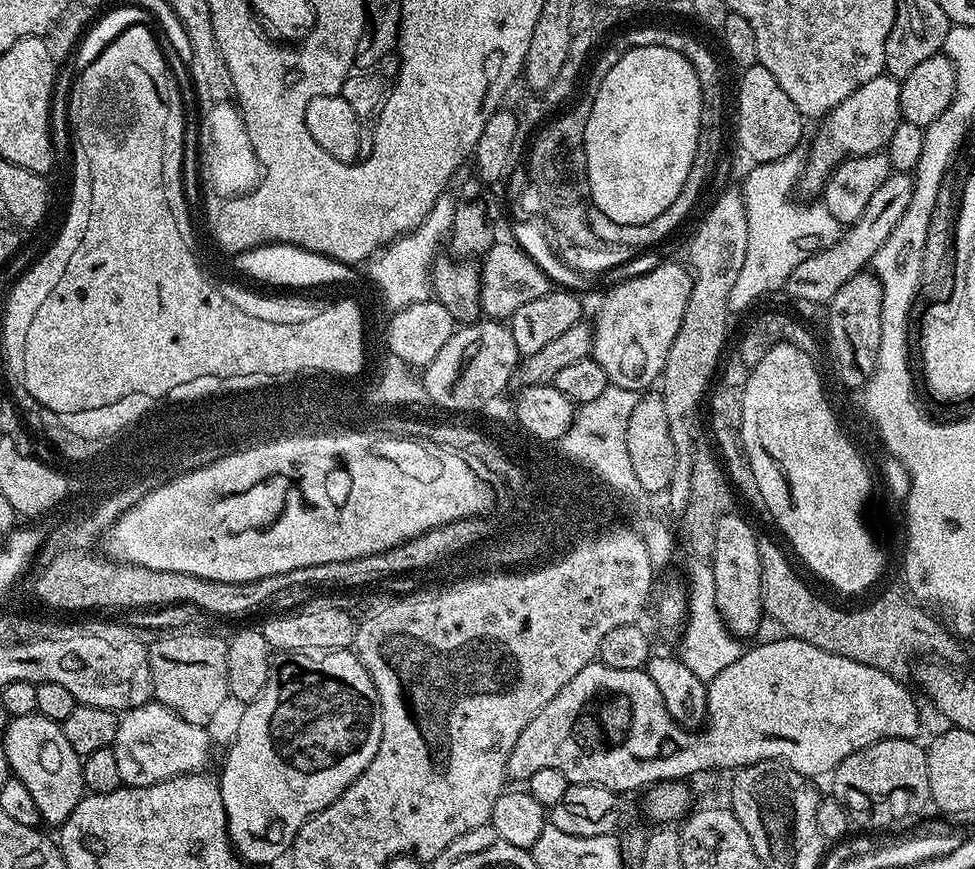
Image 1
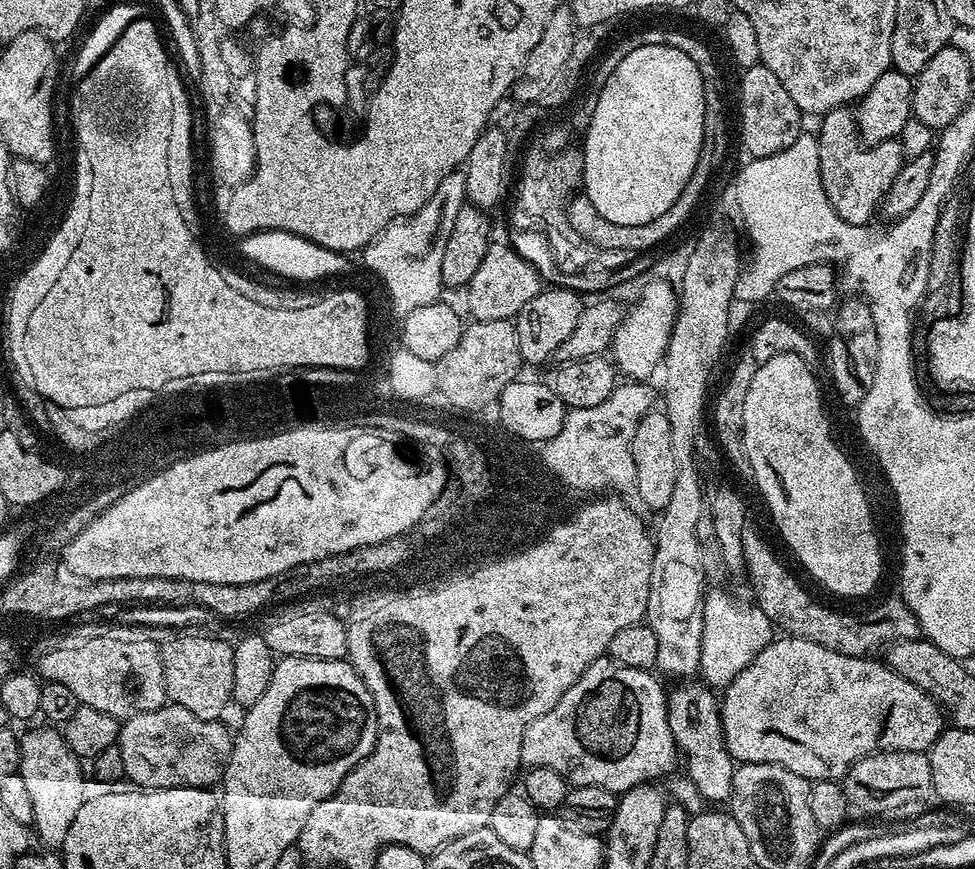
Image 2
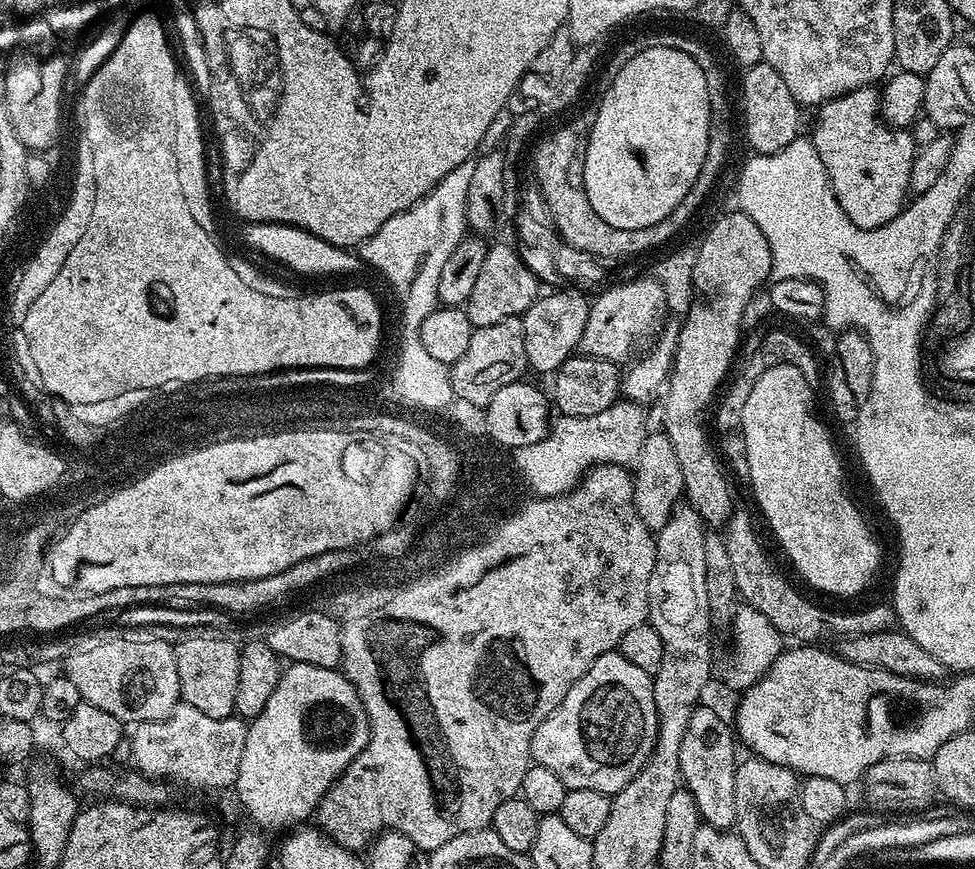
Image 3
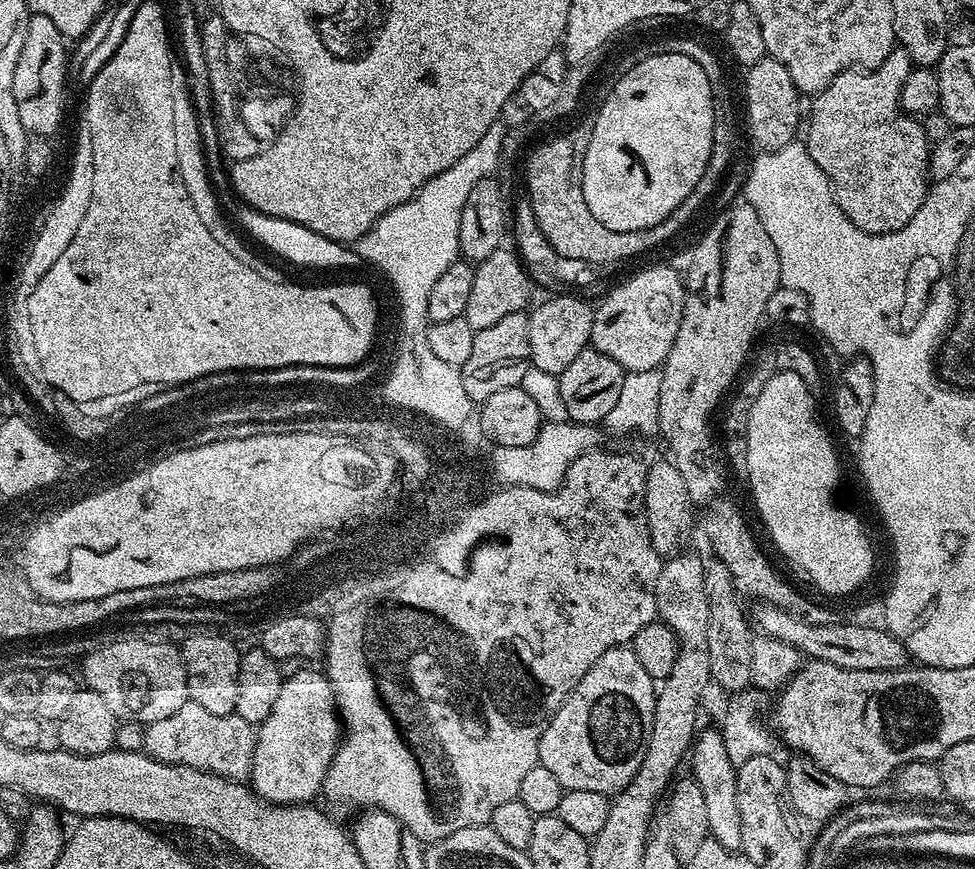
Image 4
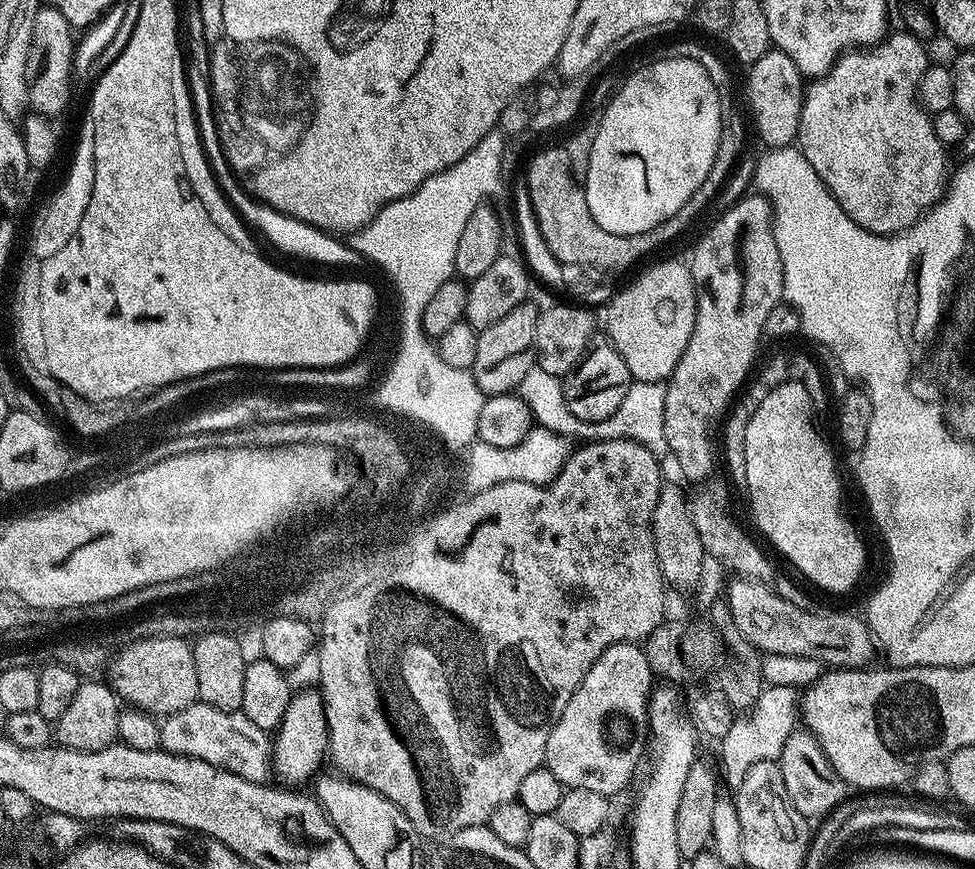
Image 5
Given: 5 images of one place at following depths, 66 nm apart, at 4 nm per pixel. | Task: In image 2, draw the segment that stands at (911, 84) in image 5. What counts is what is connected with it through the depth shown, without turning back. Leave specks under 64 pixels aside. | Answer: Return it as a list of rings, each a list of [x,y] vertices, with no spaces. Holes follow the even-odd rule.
[[[848,106],[824,113],[819,124],[820,181],[826,190],[826,198],[830,202],[830,206],[834,206],[836,213],[848,224],[853,226],[864,224],[872,215],[877,215],[880,203],[884,201],[886,190],[890,190],[890,184],[894,182],[894,178],[898,178],[898,170],[904,165],[906,159],[903,146],[899,139],[865,146],[856,130],[853,109]]]

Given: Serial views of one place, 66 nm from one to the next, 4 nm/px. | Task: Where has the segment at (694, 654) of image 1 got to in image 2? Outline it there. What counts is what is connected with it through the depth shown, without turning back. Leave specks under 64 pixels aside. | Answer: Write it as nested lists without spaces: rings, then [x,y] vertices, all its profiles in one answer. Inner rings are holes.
[[[712,586],[705,591],[704,594],[704,625],[702,626],[702,658],[700,659],[699,675],[702,677],[703,683],[713,690],[723,690],[728,687],[730,682],[734,682],[734,678],[738,678],[738,674],[742,674],[742,670],[746,670],[746,666],[750,666],[750,662],[754,662],[754,658],[758,655],[766,645],[774,638],[774,625],[770,618],[766,618],[766,614],[761,608],[739,604],[736,600],[731,600],[724,593],[725,589],[720,586]]]

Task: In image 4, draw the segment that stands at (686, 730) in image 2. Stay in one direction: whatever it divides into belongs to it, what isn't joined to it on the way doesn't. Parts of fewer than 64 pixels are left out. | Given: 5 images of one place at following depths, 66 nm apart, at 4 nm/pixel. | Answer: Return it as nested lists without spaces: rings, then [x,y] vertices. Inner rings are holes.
[[[719,727],[708,728],[695,737],[694,743],[690,749],[690,760],[692,756],[691,779],[702,786],[702,794],[706,801],[706,822],[708,823],[708,835],[716,840],[724,848],[733,850],[740,848],[742,842],[742,814],[738,814],[738,782],[736,781],[737,767],[732,764],[729,755],[726,752],[726,743],[723,741],[723,734]]]

